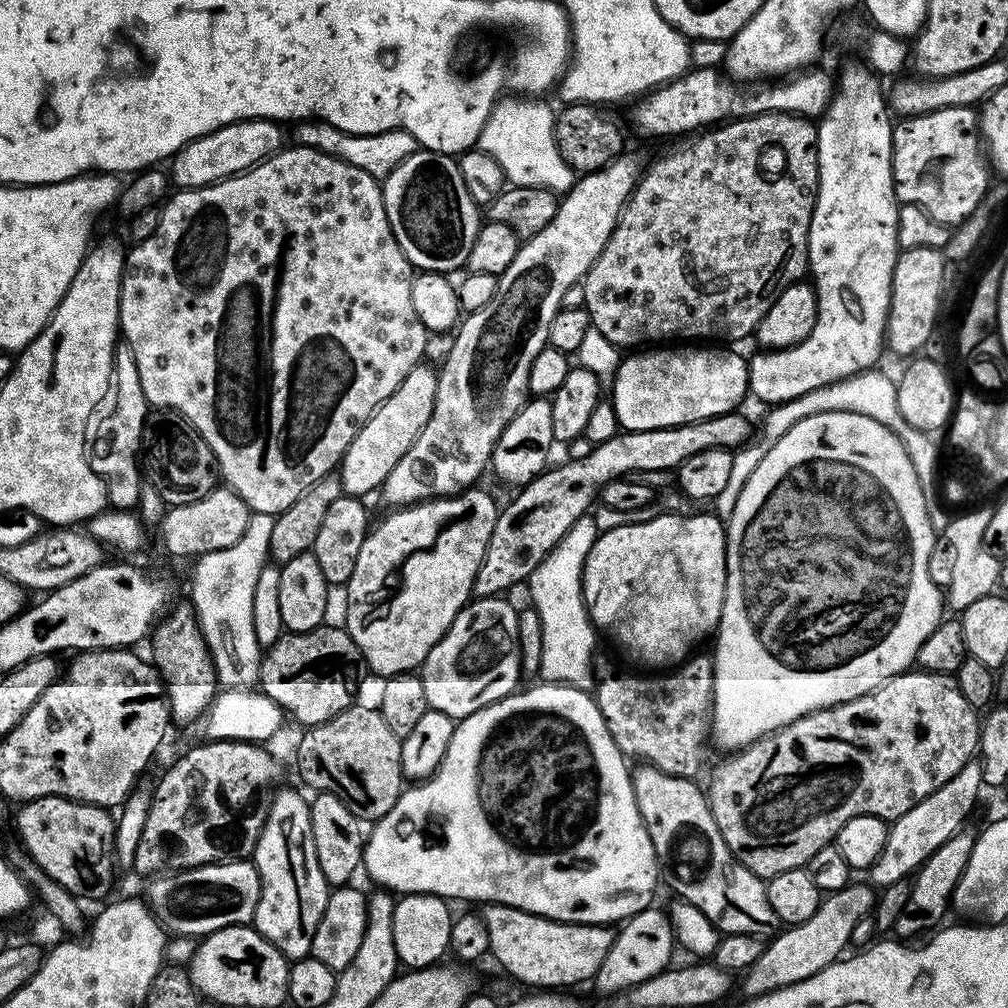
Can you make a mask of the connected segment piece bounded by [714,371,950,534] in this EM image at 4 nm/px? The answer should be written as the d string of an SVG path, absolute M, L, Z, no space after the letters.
M871 371L860 372L855 378L840 380L836 384L827 384L818 390L807 392L805 396L788 400L785 404L775 405L769 411L772 413L764 420L764 429L760 432L760 444L750 442L743 447L742 451L732 452L734 467L730 470L730 479L726 481L726 486L722 489L723 498L717 499L714 504L717 514L721 516L721 521L726 522L734 514L734 505L738 503L738 494L742 494L742 486L746 486L746 478L750 478L750 474L754 474L758 462L762 462L768 449L774 446L774 442L778 442L778 438L782 438L782 434L786 434L786 430L790 430L790 426L794 426L802 418L813 416L819 412L839 410L841 412L857 412L867 416L869 420L876 420L878 423L886 425L891 432L896 433L896 437L904 444L906 454L914 466L914 474L918 474L918 482L922 486L922 494L932 527L937 533L942 534L950 520L944 514L945 505L942 503L942 492L938 487L938 480L936 484L936 444L932 441L935 439L929 433L910 426L910 422L906 422L906 418L902 418L896 397L897 381L893 377L891 380L886 373L879 372L875 373L877 376L873 380Z

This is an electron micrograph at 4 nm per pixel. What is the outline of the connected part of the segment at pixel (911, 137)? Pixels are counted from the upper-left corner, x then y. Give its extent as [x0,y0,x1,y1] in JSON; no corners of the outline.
[892,107,989,226]

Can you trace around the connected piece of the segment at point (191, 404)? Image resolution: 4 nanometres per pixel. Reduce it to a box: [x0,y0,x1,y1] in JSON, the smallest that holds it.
[119,146,429,516]

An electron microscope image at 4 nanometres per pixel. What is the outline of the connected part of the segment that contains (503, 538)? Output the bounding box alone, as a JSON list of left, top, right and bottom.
[473,413,750,597]

